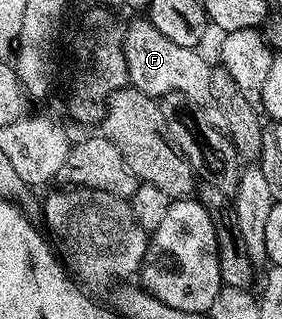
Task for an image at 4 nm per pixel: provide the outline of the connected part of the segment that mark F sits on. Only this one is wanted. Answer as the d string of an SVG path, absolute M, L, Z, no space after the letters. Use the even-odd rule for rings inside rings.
M142 18L125 27L123 50L126 54L127 79L133 89L155 100L164 95L182 94L209 126L225 129L223 112L212 96L211 63L208 64L195 47L173 43L157 31L148 18Z

